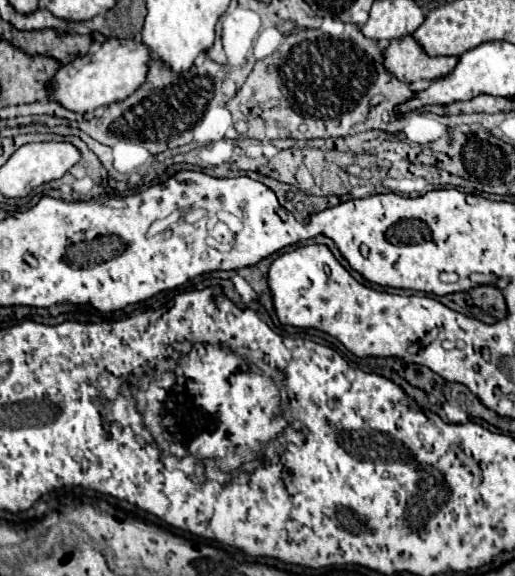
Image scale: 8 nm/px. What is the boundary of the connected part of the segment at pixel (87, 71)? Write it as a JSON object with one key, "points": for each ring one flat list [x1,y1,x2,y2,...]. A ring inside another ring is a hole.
{"points":[[107,39,95,51,59,67,57,73,53,75,53,83,49,83,49,97,67,111,75,113,95,111,97,107,127,99,145,81,147,63,149,63,149,49,143,43]]}

